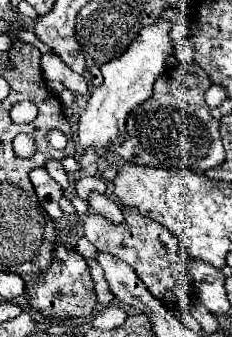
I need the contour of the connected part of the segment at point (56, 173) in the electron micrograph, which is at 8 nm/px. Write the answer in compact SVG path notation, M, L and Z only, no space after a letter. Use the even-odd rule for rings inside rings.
M49 161L49 163L45 165L45 169L47 169L47 173L51 175L51 179L55 179L55 181L61 185L61 189L63 189L63 191L69 187L67 171L65 171L65 167L61 165L61 161Z

